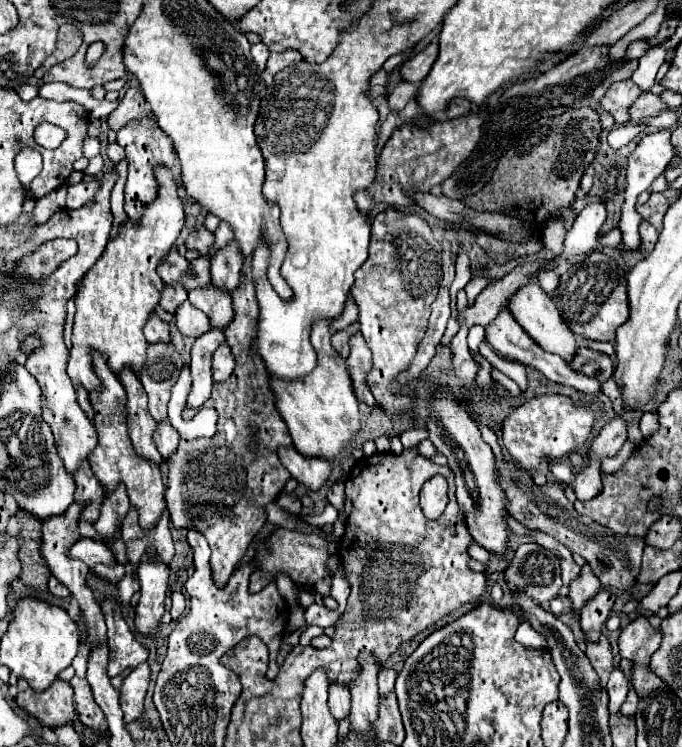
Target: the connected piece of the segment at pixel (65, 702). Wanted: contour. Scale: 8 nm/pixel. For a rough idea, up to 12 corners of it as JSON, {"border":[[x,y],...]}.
{"border":[[18,678],[16,702],[48,728],[74,716],[74,690],[60,678],[34,692]]}

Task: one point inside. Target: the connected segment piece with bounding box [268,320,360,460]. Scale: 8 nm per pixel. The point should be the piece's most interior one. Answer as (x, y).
(321, 412)

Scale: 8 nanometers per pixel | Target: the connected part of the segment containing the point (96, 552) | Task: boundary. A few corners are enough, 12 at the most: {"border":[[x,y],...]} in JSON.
{"border":[[80,538],[68,552],[90,568],[116,566],[102,540]]}

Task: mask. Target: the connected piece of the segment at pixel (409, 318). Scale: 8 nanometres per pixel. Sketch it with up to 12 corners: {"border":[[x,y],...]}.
{"border":[[376,214],[350,296],[372,350],[366,378],[406,410],[406,370],[442,282],[422,216]]}

